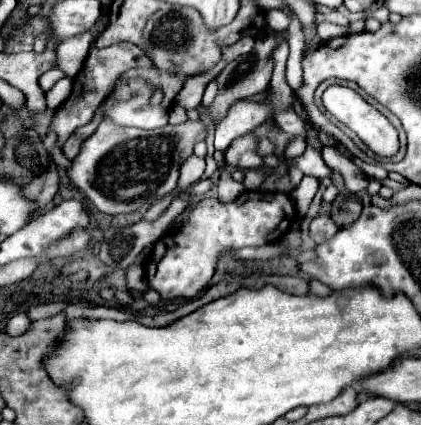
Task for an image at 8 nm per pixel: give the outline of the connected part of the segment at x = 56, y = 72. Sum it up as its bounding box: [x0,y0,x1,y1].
[39,69,64,91]

